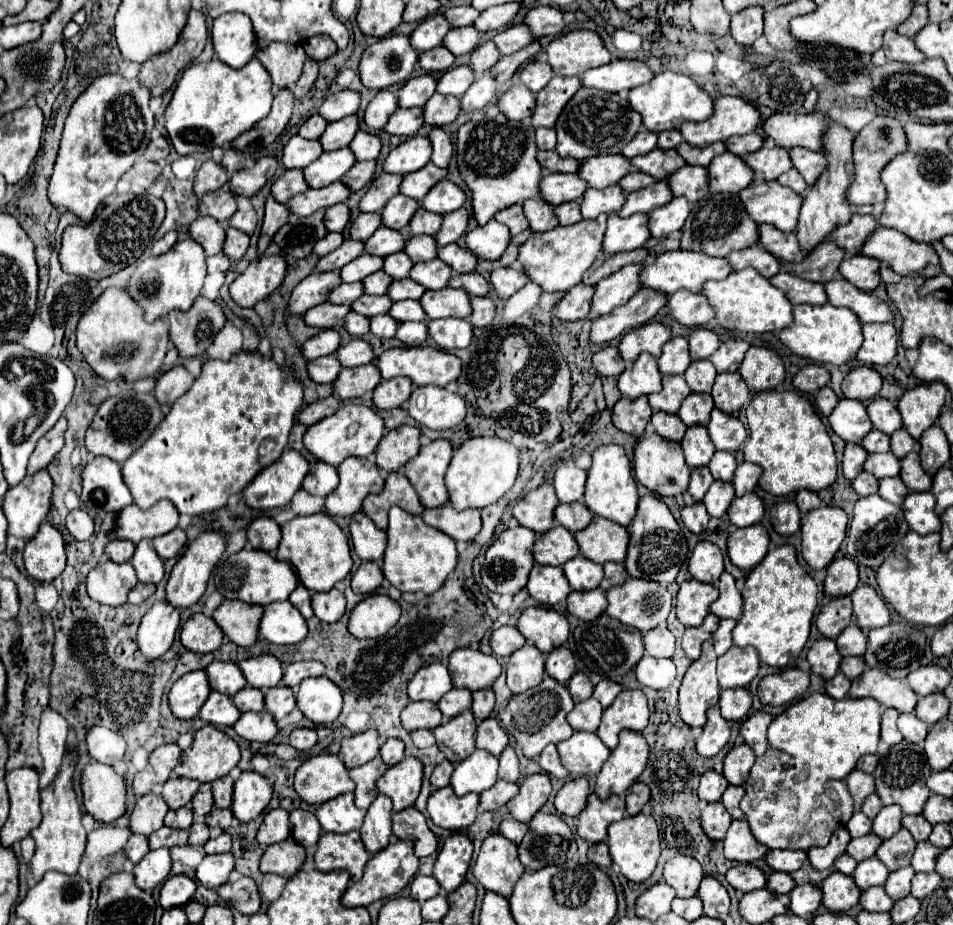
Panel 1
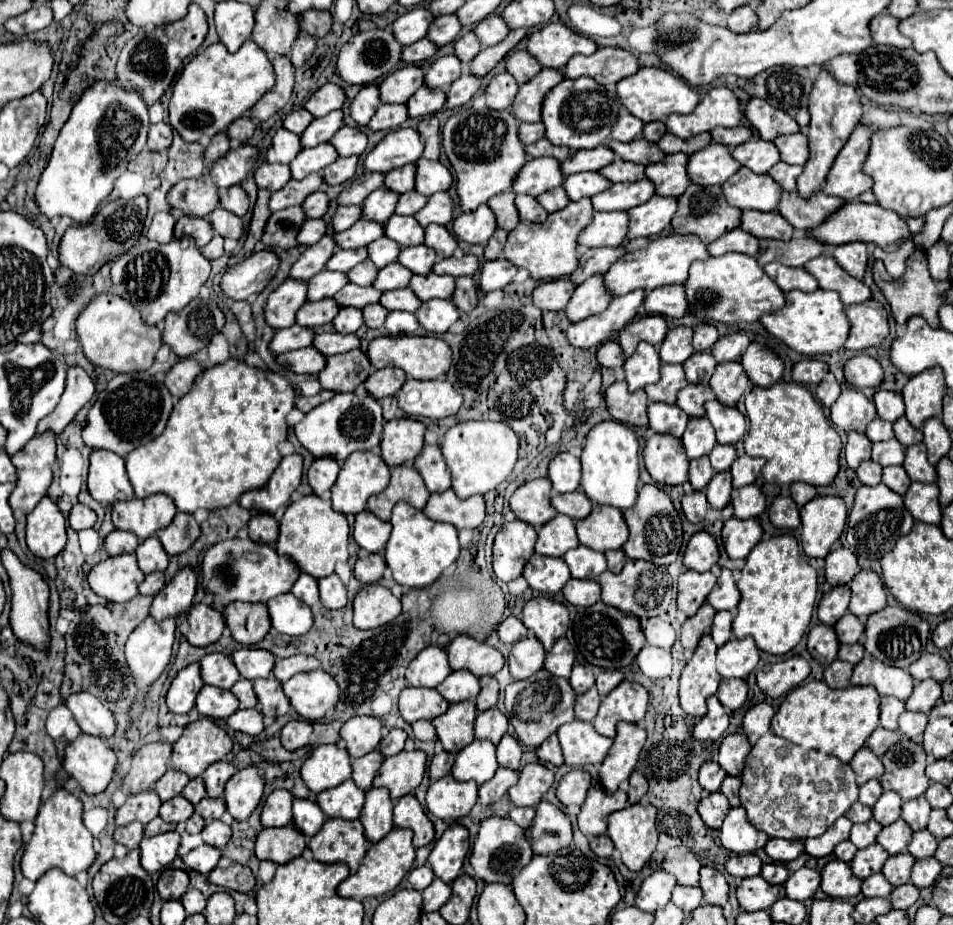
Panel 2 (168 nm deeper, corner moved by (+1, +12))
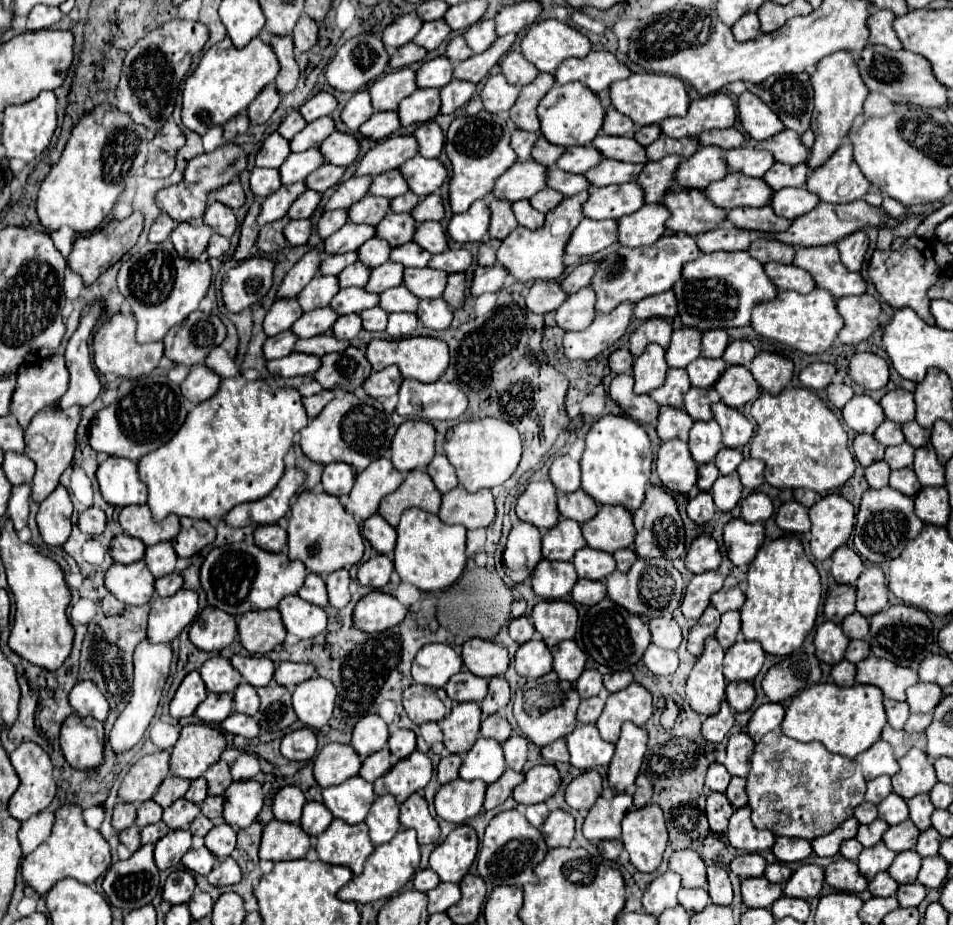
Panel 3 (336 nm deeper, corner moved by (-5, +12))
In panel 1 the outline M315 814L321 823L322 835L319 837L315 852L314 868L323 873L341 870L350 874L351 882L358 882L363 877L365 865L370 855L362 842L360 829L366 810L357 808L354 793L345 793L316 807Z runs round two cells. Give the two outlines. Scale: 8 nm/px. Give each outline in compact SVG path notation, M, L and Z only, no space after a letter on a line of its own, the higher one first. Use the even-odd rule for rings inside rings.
M345 793L316 807L315 814L323 832L347 834L360 831L366 810L357 808L354 793Z
M358 830L347 834L323 832L319 837L316 851L315 869L323 873L346 871L350 874L351 882L361 880L365 865L370 858Z

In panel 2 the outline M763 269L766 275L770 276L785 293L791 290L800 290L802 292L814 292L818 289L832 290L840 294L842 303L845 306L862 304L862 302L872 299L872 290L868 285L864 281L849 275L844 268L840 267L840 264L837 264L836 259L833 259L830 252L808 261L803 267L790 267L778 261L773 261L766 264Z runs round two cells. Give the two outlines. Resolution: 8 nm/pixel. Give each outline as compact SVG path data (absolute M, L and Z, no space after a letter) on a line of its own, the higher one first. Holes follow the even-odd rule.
M830 252L808 261L803 267L816 278L819 289L838 292L845 306L862 304L872 299L872 290L868 285L849 275L840 264L837 264Z
M778 261L769 262L763 267L767 276L770 276L783 292L800 290L802 292L814 292L819 289L816 278L805 271L804 267L790 267Z

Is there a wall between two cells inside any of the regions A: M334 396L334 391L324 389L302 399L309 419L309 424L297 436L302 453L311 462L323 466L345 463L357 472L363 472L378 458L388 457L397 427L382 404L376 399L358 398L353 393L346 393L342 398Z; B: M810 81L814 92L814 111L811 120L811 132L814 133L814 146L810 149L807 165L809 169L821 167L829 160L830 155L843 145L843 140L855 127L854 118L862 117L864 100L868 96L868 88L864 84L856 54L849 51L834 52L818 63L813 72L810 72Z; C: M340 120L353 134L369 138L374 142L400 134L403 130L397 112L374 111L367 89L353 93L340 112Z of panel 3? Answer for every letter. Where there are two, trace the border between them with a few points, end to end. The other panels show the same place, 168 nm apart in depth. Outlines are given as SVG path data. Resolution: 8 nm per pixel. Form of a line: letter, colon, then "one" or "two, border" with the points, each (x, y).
A: two, border (334, 398), (317, 415), (309, 420)
B: one
C: two, border (374, 113), (357, 128), (357, 133)

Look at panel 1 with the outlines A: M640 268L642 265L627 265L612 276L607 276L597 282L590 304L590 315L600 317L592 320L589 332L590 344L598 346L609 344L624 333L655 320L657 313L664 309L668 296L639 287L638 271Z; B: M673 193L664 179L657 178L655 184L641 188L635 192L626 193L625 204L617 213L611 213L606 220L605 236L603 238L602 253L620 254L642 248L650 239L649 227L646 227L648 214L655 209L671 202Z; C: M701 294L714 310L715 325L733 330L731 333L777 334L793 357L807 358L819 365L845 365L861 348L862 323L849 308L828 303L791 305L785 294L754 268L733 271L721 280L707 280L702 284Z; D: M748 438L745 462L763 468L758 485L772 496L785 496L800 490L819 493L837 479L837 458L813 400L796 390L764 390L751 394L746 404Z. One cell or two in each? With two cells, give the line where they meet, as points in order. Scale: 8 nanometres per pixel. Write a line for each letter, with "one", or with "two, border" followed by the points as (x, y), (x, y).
A: two, border (640, 288), (627, 301), (615, 307), (607, 314), (600, 316)
B: two, border (616, 215), (626, 217), (632, 213), (640, 212), (646, 216)
C: two, border (792, 305), (791, 323), (776, 333)
D: one

